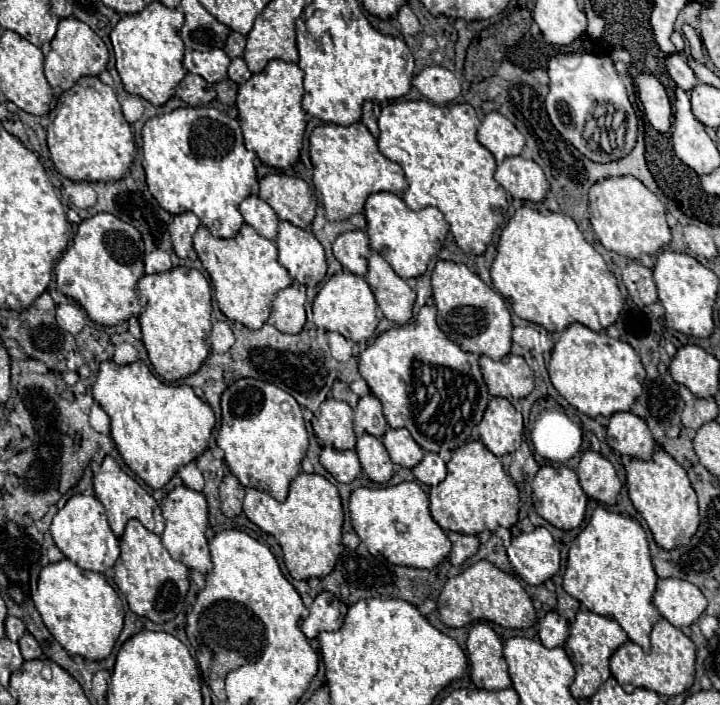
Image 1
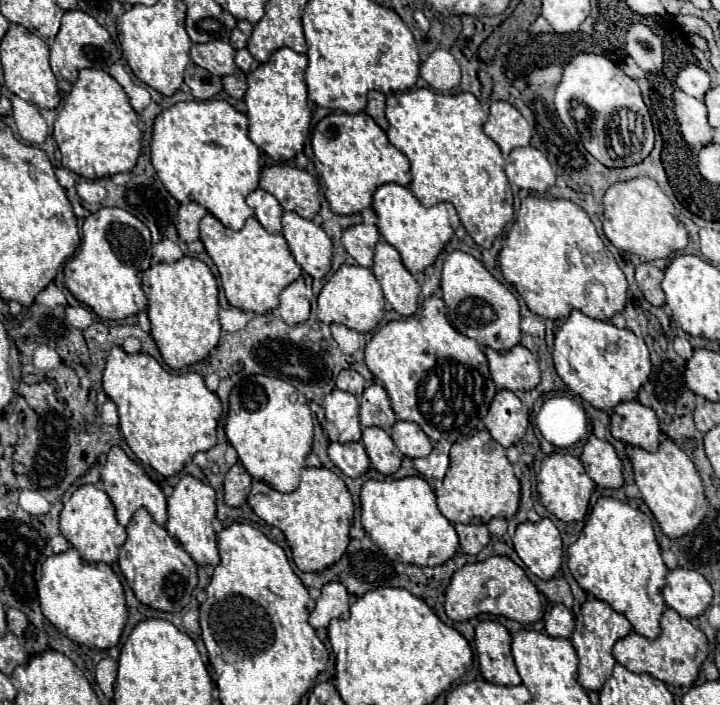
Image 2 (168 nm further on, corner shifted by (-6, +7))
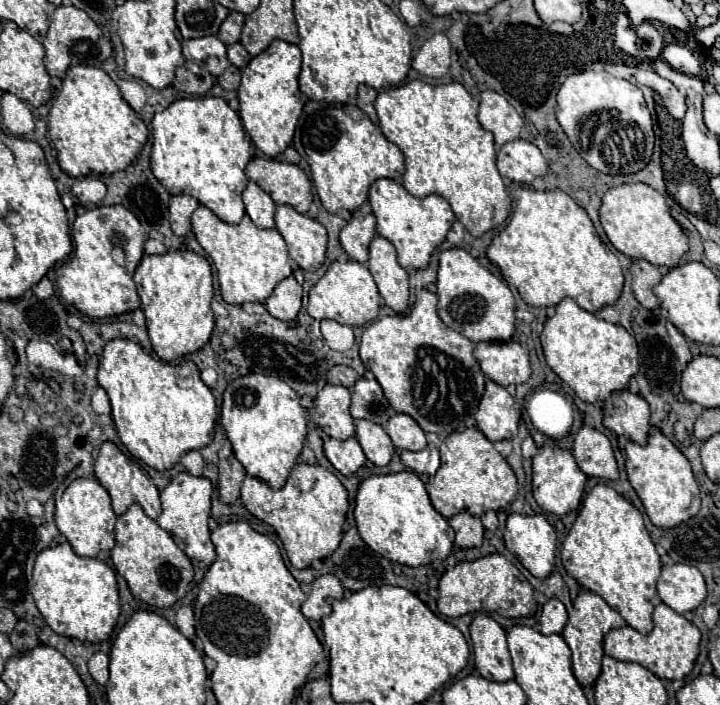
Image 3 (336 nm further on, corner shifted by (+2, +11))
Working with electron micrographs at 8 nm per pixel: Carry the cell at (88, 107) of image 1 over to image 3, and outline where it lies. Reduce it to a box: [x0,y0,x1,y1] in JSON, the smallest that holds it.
[48,65,148,177]

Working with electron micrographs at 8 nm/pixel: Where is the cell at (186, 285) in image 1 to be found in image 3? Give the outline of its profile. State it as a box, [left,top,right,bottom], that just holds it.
[134,251,214,361]

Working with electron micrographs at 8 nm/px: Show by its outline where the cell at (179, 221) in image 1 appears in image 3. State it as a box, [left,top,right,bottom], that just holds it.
[170,195,200,237]

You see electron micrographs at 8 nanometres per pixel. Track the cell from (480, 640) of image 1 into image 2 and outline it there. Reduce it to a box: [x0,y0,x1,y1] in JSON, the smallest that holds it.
[475,620,520,685]

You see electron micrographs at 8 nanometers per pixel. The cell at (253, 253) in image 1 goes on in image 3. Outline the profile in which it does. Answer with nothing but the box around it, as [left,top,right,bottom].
[192,205,292,305]

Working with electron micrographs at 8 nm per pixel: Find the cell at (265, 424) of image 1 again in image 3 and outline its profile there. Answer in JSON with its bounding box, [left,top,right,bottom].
[220,373,306,489]

